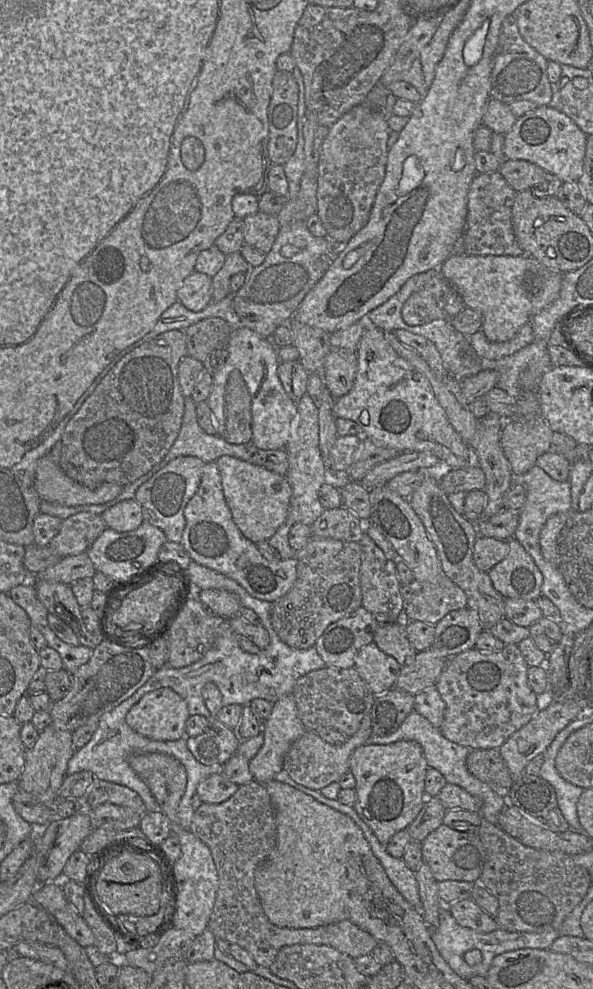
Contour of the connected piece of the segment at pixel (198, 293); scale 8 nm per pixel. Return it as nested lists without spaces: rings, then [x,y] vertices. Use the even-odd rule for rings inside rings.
[[[193,271],[177,291],[177,300],[193,312],[203,310],[212,302],[212,278]]]

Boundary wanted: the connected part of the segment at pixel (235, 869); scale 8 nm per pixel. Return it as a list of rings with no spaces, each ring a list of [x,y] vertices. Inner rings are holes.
[[[253,780],[220,804],[203,803],[193,815],[190,831],[209,847],[218,873],[219,889],[208,922],[216,939],[239,945],[266,968],[281,948],[295,944],[331,946],[352,959],[372,953],[378,941],[348,920],[297,929],[278,927],[267,918],[255,888],[255,871],[276,844],[275,808],[264,784]]]

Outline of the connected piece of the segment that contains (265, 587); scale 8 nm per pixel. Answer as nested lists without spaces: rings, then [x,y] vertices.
[[[216,462],[205,463],[199,487],[187,503],[184,517],[186,524],[181,544],[193,561],[235,580],[251,596],[260,600],[275,602],[294,586],[297,558],[269,561],[261,555],[257,544],[242,534],[226,503]]]

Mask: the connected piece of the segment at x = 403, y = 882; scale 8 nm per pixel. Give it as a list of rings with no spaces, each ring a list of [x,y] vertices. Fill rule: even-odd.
[[[284,769],[277,773],[274,776],[274,779],[276,781],[286,783],[297,790],[312,796],[320,803],[351,817],[356,825],[362,830],[374,855],[382,864],[392,884],[409,904],[419,909],[420,897],[415,873],[406,865],[402,858],[395,858],[388,853],[386,845],[379,842],[369,826],[359,817],[358,813],[354,809],[354,806],[349,806],[339,802],[338,800],[326,798],[320,793],[320,791],[298,784],[290,778]]]

